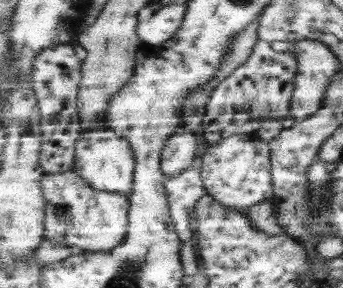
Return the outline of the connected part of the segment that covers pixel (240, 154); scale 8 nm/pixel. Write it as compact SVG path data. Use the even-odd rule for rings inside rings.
M255 132L227 137L220 143L210 143L205 150L203 179L206 190L216 201L247 211L248 207L274 199L276 189L271 142L264 142Z

